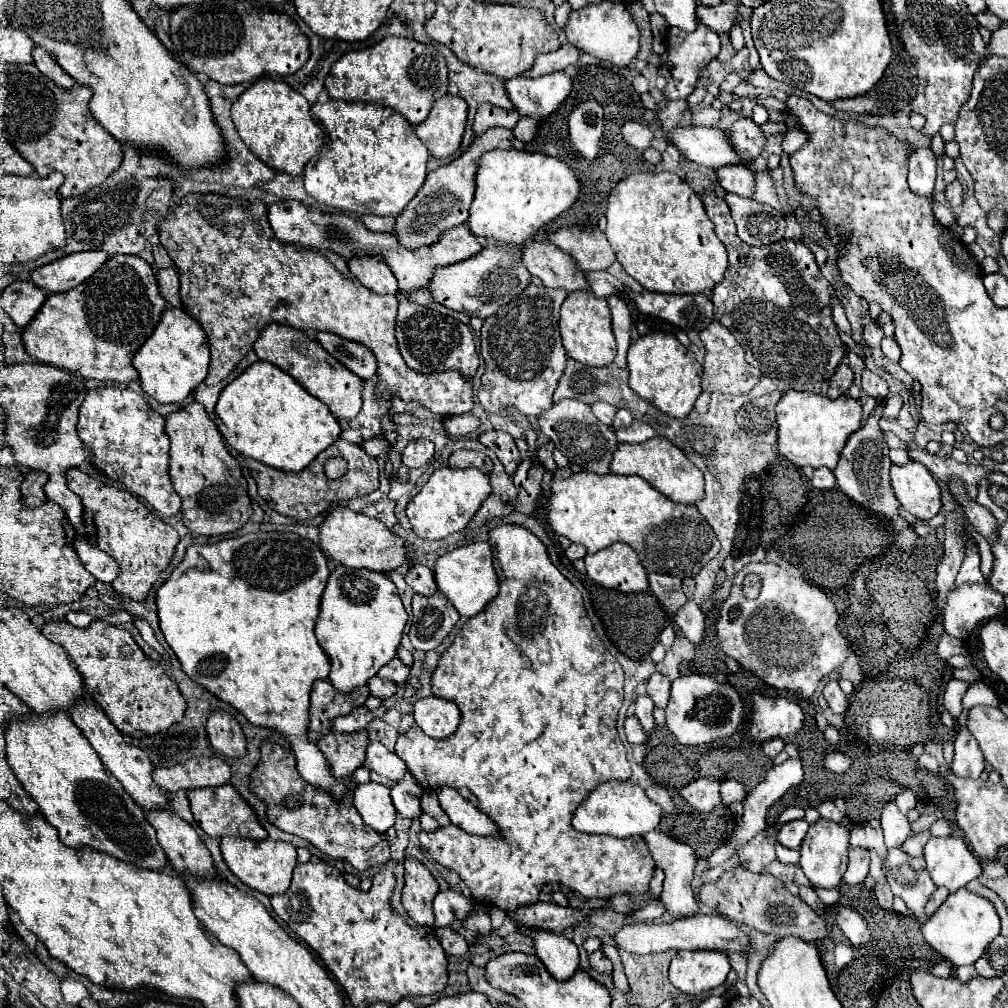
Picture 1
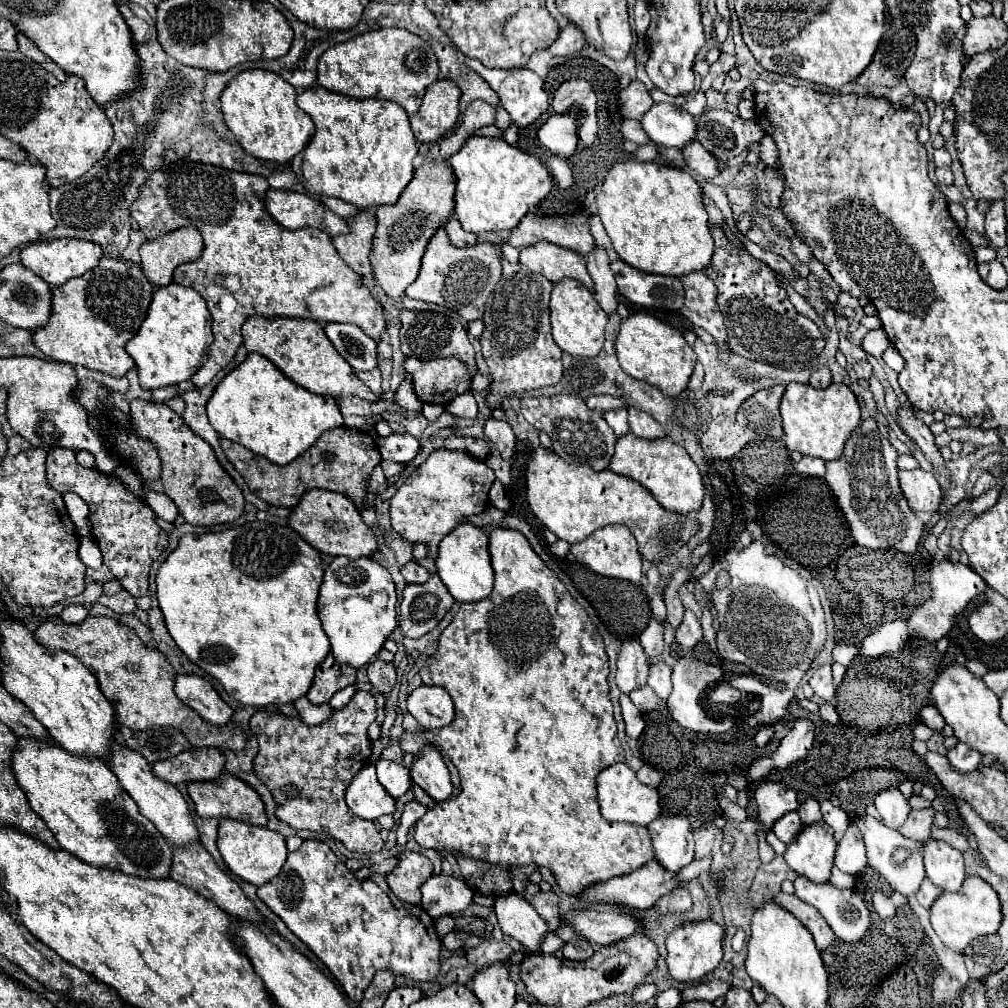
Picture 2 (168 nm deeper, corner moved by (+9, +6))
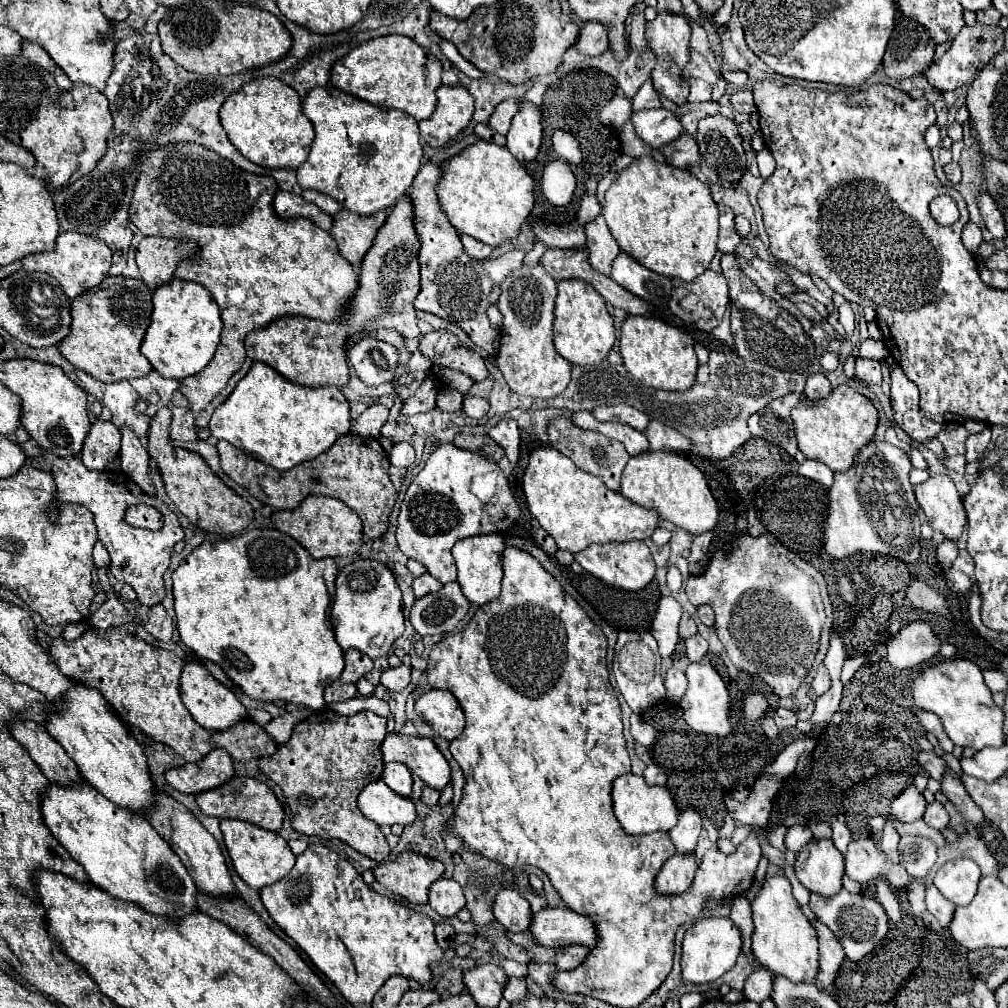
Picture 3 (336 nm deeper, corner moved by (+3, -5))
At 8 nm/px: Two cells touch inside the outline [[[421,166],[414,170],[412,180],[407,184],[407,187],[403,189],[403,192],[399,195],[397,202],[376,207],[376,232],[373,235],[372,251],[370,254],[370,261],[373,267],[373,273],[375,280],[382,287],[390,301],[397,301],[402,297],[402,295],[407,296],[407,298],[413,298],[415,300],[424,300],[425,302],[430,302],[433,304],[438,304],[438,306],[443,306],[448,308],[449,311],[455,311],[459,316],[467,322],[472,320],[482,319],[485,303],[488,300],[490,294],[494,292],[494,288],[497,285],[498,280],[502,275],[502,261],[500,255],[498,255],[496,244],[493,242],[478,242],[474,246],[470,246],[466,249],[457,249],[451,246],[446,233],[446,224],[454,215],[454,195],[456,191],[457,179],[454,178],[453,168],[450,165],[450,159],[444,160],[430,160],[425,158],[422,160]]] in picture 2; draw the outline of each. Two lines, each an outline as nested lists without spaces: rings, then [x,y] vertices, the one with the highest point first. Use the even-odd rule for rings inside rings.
[[[450,159],[422,160],[421,166],[414,170],[412,180],[403,189],[397,202],[376,207],[376,232],[373,235],[370,261],[373,267],[375,280],[382,287],[390,301],[397,301],[404,295],[405,289],[410,286],[419,276],[420,266],[425,254],[426,246],[430,238],[437,233],[439,228],[445,228],[447,222],[454,215],[454,195],[457,179],[454,178]]]
[[[439,228],[426,246],[417,280],[405,289],[404,295],[448,308],[471,322],[482,319],[485,303],[501,275],[502,261],[496,244],[478,242],[466,249],[457,249],[451,246],[446,229]]]

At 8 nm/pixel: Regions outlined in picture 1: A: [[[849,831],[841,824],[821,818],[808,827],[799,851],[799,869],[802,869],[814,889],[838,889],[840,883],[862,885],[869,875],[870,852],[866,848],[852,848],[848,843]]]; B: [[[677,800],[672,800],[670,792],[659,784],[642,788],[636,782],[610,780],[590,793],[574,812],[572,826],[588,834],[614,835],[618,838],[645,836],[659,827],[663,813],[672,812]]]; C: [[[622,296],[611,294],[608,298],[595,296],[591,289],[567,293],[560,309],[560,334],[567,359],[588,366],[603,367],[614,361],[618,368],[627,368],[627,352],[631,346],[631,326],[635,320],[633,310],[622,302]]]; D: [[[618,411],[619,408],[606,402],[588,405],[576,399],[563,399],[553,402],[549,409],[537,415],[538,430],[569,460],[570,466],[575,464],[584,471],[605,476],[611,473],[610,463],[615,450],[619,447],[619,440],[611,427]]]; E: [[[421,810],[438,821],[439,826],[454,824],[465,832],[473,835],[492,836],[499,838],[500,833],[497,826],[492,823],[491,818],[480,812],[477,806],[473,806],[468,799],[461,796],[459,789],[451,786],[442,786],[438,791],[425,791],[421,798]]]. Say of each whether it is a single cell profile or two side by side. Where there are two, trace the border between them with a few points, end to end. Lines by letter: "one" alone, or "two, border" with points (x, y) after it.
A: two, border (850, 846), (848, 848), (846, 868), (842, 876), (843, 882)
B: two, border (645, 790), (645, 793), (663, 812)
C: two, border (607, 298), (611, 330), (616, 345), (614, 360)
D: two, border (591, 405), (592, 412), (601, 421), (610, 426)
E: two, border (437, 791), (438, 803), (450, 822)

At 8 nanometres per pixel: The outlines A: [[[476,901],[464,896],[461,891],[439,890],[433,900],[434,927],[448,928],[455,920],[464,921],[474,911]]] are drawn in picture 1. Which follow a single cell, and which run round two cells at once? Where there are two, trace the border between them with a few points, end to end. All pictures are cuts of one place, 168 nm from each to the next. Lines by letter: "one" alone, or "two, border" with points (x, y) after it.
A: one

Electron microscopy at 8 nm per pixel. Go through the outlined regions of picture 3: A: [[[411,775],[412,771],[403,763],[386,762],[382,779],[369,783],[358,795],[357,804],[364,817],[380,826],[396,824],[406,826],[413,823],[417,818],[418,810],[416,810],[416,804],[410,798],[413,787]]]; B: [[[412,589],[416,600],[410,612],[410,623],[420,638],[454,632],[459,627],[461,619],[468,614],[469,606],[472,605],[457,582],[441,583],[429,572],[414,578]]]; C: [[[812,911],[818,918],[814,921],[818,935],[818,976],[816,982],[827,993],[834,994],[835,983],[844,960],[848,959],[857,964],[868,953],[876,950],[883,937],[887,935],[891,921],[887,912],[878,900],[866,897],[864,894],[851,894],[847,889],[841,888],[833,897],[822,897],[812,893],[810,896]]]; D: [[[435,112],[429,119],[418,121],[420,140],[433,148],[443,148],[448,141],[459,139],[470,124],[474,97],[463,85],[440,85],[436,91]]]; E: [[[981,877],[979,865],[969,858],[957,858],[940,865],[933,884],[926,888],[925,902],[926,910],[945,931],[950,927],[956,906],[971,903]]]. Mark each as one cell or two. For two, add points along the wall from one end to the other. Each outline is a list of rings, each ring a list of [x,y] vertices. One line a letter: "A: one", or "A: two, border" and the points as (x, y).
A: two, border (381, 780), (398, 794), (409, 797)
B: two, border (444, 584), (438, 590), (428, 592), (416, 598)
C: two, border (818, 921), (822, 922), (834, 935), (847, 958)
D: one
E: two, border (933, 883), (943, 895), (955, 906)

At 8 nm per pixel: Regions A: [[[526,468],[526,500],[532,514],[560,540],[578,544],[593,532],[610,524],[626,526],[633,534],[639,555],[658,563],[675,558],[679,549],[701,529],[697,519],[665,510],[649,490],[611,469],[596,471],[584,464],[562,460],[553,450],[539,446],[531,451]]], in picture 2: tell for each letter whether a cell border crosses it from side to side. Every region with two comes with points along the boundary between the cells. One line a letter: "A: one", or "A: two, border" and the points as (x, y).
A: one

